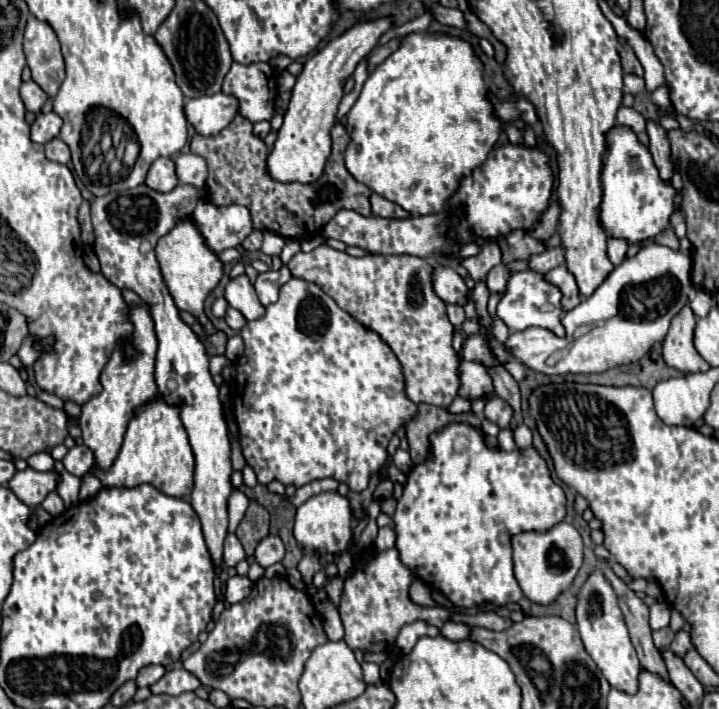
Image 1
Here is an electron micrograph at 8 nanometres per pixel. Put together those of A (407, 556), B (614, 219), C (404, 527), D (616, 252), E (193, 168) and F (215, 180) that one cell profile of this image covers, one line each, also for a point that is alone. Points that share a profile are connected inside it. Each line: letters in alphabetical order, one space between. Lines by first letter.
A C
B
D
E
F

